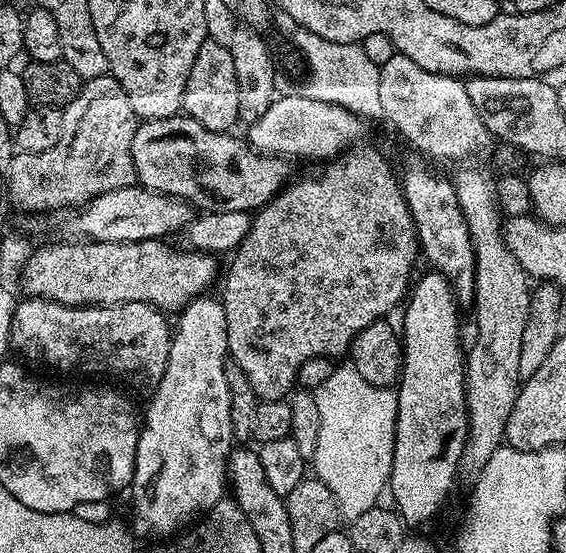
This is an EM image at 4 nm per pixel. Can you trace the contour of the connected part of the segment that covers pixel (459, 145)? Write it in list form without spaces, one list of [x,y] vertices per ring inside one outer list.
[[[397,53],[390,56],[390,60],[386,60],[386,64],[382,64],[379,68],[378,93],[382,100],[383,117],[388,118],[389,124],[412,145],[413,151],[419,152],[433,163],[449,162],[452,165],[450,177],[454,202],[464,213],[464,219],[472,237],[472,251],[476,257],[474,299],[476,343],[473,344],[472,350],[470,346],[466,354],[464,391],[468,409],[468,442],[464,445],[462,470],[465,475],[468,473],[476,476],[488,463],[490,456],[494,456],[496,449],[505,445],[506,420],[510,420],[510,408],[514,408],[514,400],[522,385],[519,376],[519,357],[522,351],[522,334],[525,331],[527,310],[531,302],[530,279],[520,261],[514,256],[514,252],[510,252],[510,248],[504,243],[504,235],[498,225],[502,218],[502,211],[496,192],[497,175],[492,174],[492,166],[488,163],[492,158],[494,139],[489,134],[486,124],[482,124],[478,112],[474,112],[474,104],[470,104],[470,96],[466,96],[464,82],[450,74],[426,72],[426,68],[418,68],[418,64],[414,64],[414,60],[410,60],[410,56],[405,54]]]

